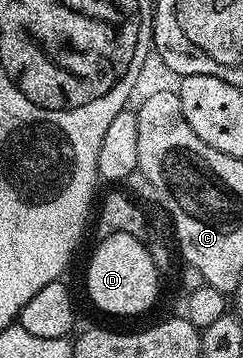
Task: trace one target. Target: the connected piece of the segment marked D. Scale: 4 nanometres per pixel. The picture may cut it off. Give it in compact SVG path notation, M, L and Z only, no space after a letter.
M114 233L99 240L96 252L88 263L88 295L100 311L108 315L140 315L156 303L156 294L160 291L160 275L156 272L156 263L150 252L144 248L144 239L136 239L130 233Z

